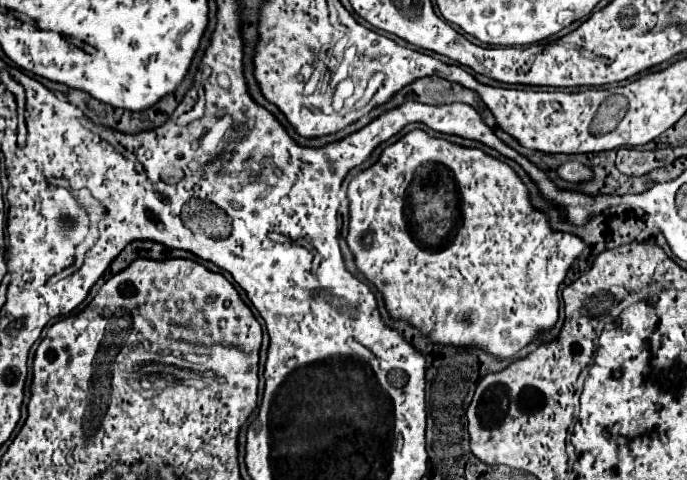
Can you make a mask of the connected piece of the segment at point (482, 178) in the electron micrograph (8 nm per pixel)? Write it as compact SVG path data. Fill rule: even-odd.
M413 129L403 139L395 141L393 145L383 149L379 159L369 169L355 175L349 181L347 199L349 199L347 245L353 253L353 257L355 257L357 271L363 273L383 293L383 303L385 303L387 313L393 319L405 321L411 327L419 329L433 343L439 343L439 345L467 345L467 347L475 347L475 349L483 351L485 355L491 355L491 357L497 357L497 359L513 357L523 347L541 339L543 333L547 333L555 327L557 317L559 317L557 289L563 283L563 279L567 277L571 265L579 259L581 251L587 247L585 241L579 239L577 235L551 229L549 215L531 205L527 185L521 181L521 177L517 177L517 173L505 161L499 161L499 159L487 155L485 151L481 151L477 147L463 147L463 145L455 145L455 143L451 143L447 139L441 139L441 137L431 137L429 133L425 133L421 129Z

